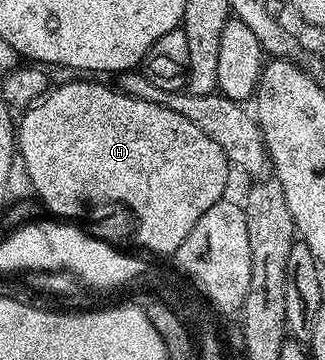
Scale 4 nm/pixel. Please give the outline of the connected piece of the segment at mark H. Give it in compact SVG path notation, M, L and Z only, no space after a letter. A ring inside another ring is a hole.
M62 83L46 92L33 107L25 108L21 112L22 120L19 118L16 123L16 147L20 152L20 163L26 166L26 175L30 178L30 183L34 186L33 194L40 200L41 206L50 210L50 215L57 217L61 211L66 211L66 221L73 220L74 211L82 211L84 204L90 203L90 199L126 199L126 203L134 206L134 211L138 211L140 217L140 238L144 240L144 248L147 252L155 251L158 257L164 257L170 248L177 251L178 246L192 233L192 225L212 209L212 205L219 203L227 194L226 178L232 174L232 168L226 162L224 153L208 133L200 133L188 117L180 117L180 113L172 113L172 109L156 105L152 101L140 101L136 97L127 95L121 89L113 91L110 87L105 87L102 83Z

